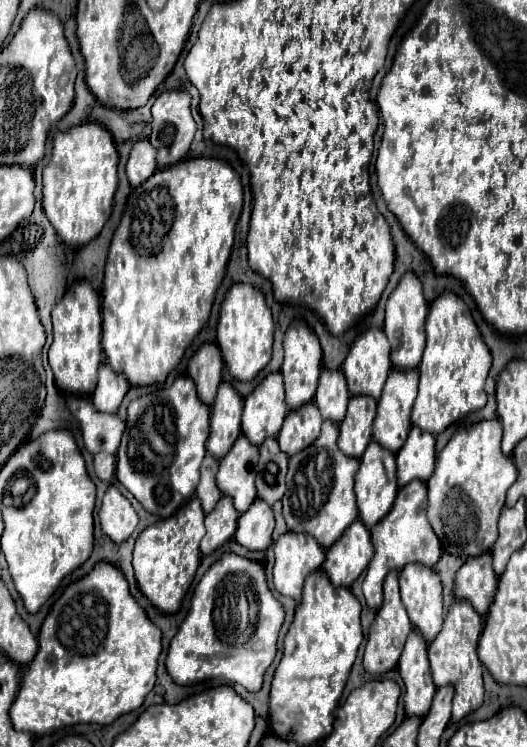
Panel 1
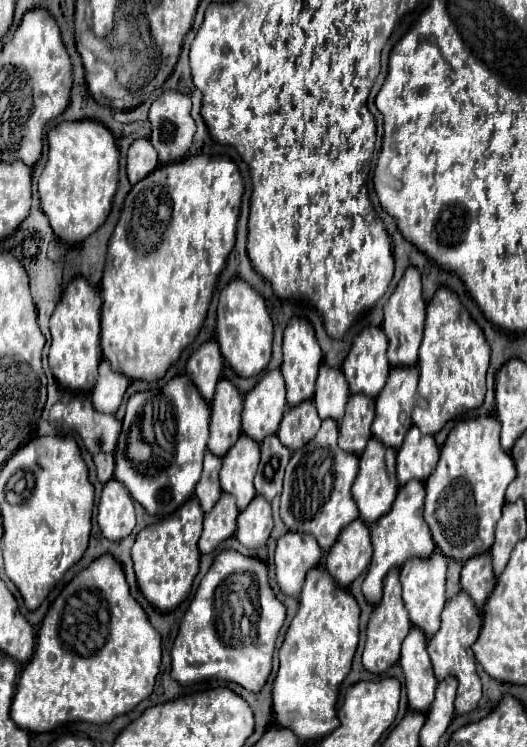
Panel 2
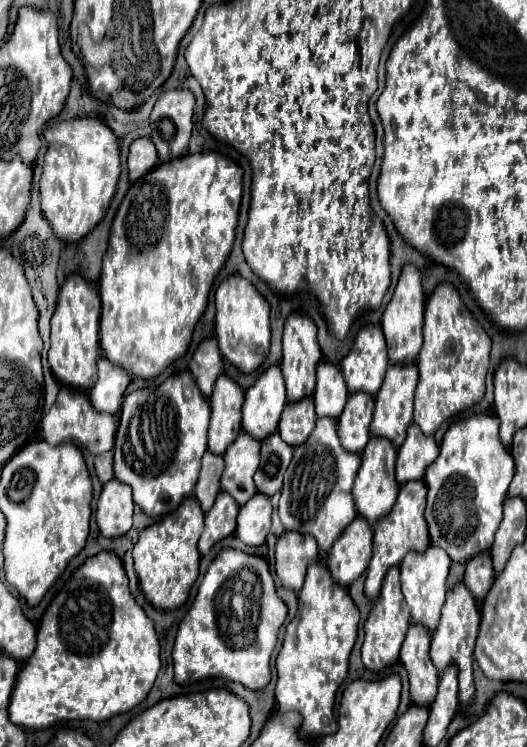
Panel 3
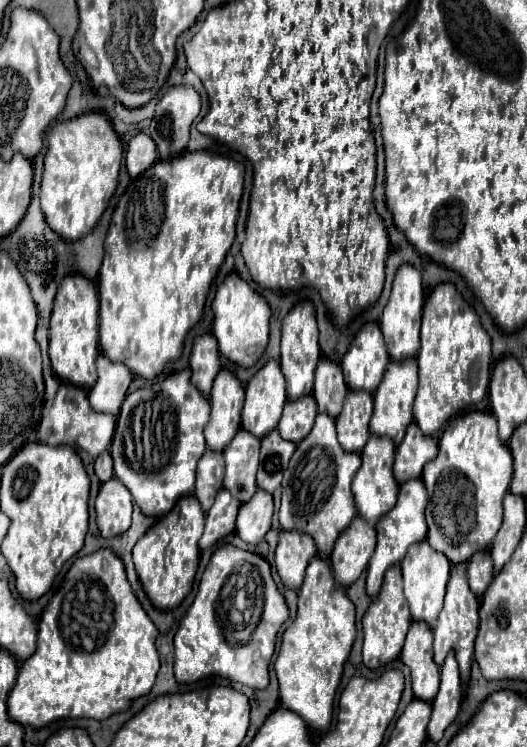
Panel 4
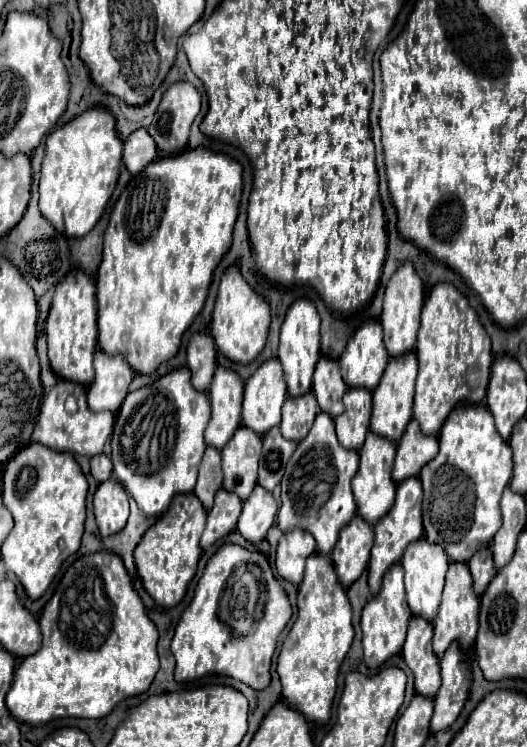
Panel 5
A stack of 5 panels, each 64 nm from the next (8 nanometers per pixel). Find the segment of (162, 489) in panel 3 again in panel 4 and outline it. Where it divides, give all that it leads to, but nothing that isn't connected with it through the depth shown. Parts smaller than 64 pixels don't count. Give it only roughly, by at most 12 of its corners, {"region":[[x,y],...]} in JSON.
{"region":[[188,368],[126,396],[114,474],[146,516],[194,492],[210,402]]}

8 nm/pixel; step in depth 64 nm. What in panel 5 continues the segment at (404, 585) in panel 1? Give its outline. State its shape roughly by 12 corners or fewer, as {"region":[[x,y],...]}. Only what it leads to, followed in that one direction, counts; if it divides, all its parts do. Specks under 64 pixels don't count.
{"region":[[426,538],[402,558],[414,616],[438,614],[448,556]]}

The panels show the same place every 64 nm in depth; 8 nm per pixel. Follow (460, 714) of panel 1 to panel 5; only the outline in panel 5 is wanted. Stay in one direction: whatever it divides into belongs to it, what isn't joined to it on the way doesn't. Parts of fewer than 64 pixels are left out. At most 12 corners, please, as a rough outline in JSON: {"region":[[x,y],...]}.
{"region":[[452,562],[434,624],[434,654],[474,644],[480,600]]}

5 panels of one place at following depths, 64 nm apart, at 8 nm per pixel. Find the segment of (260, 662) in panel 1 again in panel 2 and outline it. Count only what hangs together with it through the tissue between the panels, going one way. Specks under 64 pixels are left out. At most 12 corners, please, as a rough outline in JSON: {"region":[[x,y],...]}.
{"region":[[216,556],[170,676],[260,692],[286,608],[268,568]]}

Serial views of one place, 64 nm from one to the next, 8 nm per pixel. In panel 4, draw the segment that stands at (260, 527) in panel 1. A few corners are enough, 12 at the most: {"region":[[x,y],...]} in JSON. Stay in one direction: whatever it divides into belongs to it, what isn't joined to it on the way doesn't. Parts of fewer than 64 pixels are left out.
{"region":[[272,494],[242,504],[236,534],[258,544],[270,530]]}

